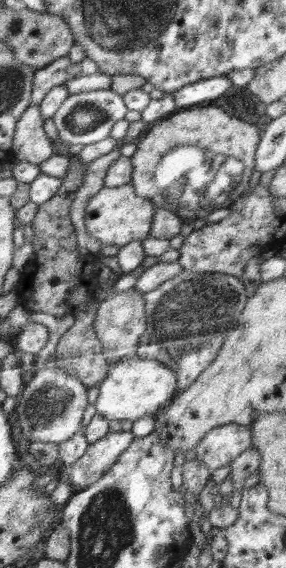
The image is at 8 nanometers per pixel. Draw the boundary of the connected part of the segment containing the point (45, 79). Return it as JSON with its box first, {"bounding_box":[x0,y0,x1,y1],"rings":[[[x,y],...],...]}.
{"bounding_box":[32,56,83,105],"rings":[[[63,56],[37,69],[35,78],[35,92],[32,96],[34,105],[40,105],[45,95],[55,86],[63,85],[76,76],[83,75],[80,62],[73,64],[68,56]]]}

